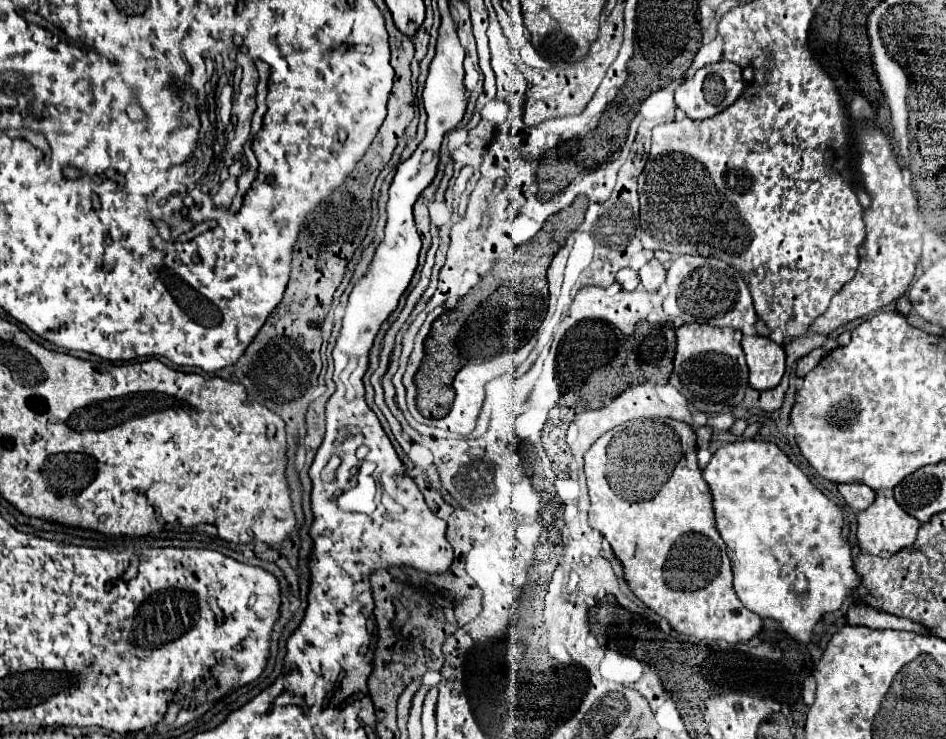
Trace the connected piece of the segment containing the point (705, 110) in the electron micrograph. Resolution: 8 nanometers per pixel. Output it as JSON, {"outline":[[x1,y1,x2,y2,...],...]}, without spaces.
{"outline":[[717,61,713,65,705,65,703,69,695,71,693,77,683,79,683,83,675,89,675,103,681,111,685,111,687,117,705,119,733,105,743,91,745,91,745,81,741,75,741,67,731,61]]}

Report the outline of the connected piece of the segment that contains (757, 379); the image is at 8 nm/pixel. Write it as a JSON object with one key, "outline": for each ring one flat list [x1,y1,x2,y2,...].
{"outline":[[743,335,741,347,745,347,745,357,747,357,747,365,749,365,749,385,757,391,777,387,777,383,781,381,781,377,785,373,785,351,783,351,783,347,777,345,773,339,761,337,761,335]]}

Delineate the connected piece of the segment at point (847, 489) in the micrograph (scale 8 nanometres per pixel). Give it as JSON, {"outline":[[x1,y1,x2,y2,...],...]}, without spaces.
{"outline":[[853,483,853,485,837,485,839,493,845,497,847,505,855,511,865,511,873,501,875,501,875,491,867,485]]}

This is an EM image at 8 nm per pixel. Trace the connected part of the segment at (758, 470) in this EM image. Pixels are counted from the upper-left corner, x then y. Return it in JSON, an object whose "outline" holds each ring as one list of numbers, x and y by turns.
{"outline":[[745,439,719,447,703,469,703,479,713,493,717,529,733,563,733,589,737,597,749,611,761,618,779,621,791,638,807,645,813,663,817,664,815,661,820,661,823,649,813,643,815,625,825,613,837,611,843,605,847,591,851,593,859,585,859,575,853,569,851,547,841,537,841,509,815,489,809,477,791,463,775,443,767,441]]}

